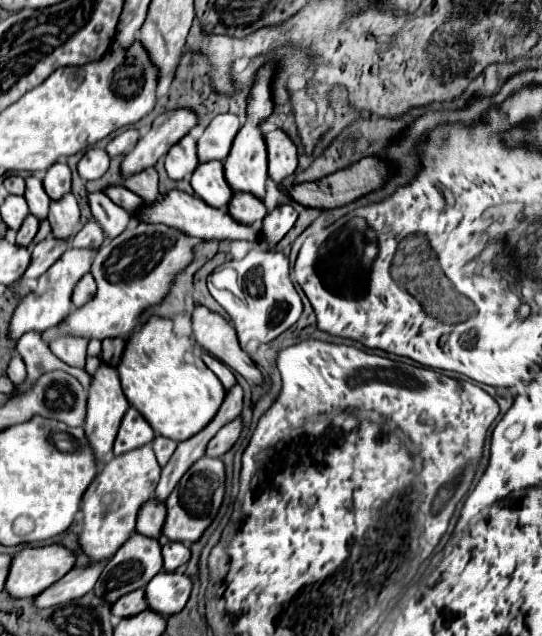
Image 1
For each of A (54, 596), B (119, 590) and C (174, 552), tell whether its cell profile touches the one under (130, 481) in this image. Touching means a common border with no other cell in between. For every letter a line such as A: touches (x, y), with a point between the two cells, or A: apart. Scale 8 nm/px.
A: touches (98, 563)
B: touches (121, 544)
C: apart

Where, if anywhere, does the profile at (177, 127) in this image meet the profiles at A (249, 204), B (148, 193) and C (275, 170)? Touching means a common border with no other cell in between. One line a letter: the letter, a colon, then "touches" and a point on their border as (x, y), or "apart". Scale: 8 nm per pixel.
A: apart
B: touches (140, 171)
C: apart

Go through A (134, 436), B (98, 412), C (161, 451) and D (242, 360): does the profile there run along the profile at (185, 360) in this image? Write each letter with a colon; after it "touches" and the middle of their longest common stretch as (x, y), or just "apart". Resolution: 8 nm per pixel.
A: touches (144, 418)
B: touches (121, 387)
C: touches (167, 436)
D: touches (194, 341)

